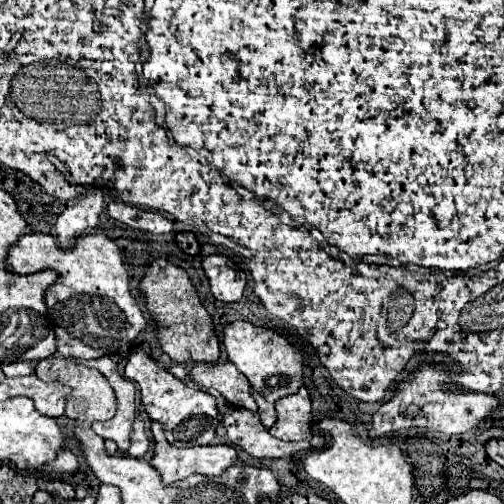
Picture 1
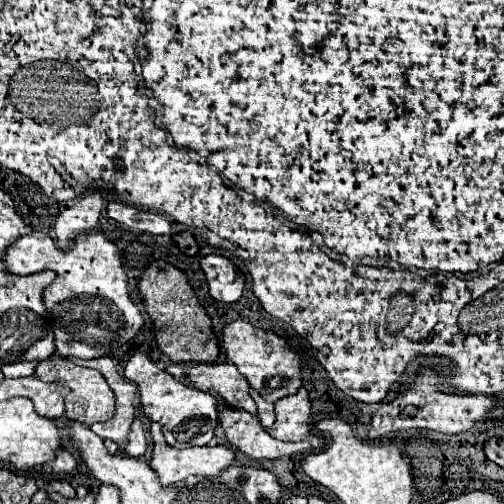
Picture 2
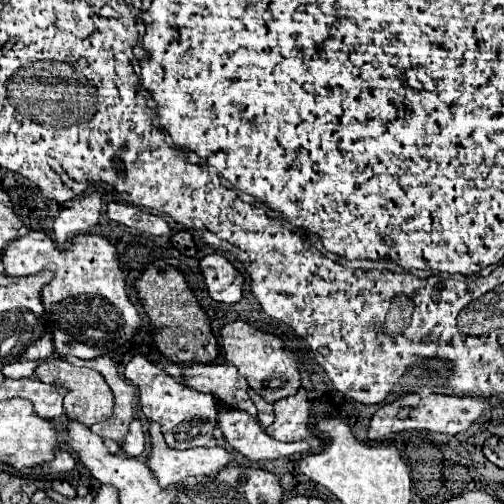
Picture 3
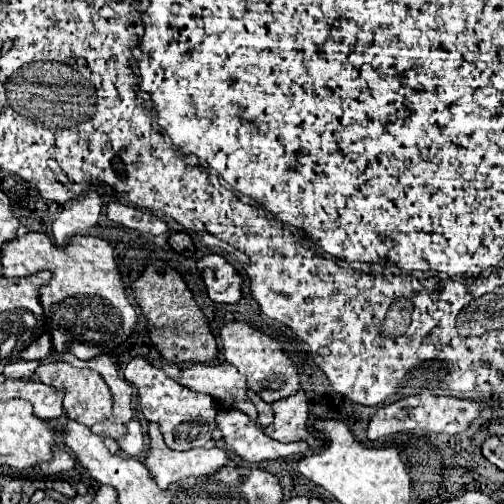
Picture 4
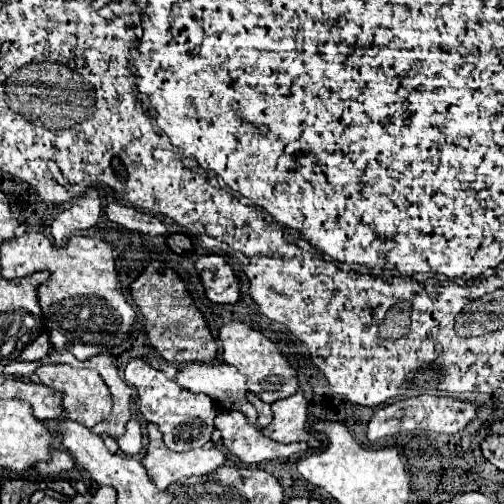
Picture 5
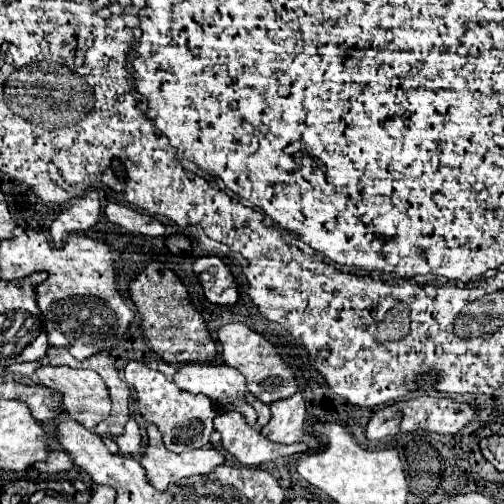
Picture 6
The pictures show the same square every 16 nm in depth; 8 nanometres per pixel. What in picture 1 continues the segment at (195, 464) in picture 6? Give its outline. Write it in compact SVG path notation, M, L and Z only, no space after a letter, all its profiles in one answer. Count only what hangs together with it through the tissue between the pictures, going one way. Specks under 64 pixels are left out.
M152 422L152 440L154 440L154 456L150 460L152 468L158 470L162 484L172 484L178 480L184 480L192 474L204 474L204 476L220 476L226 468L230 468L236 462L236 448L218 444L218 446L194 446L194 448L176 448L164 440L164 430L160 422Z

